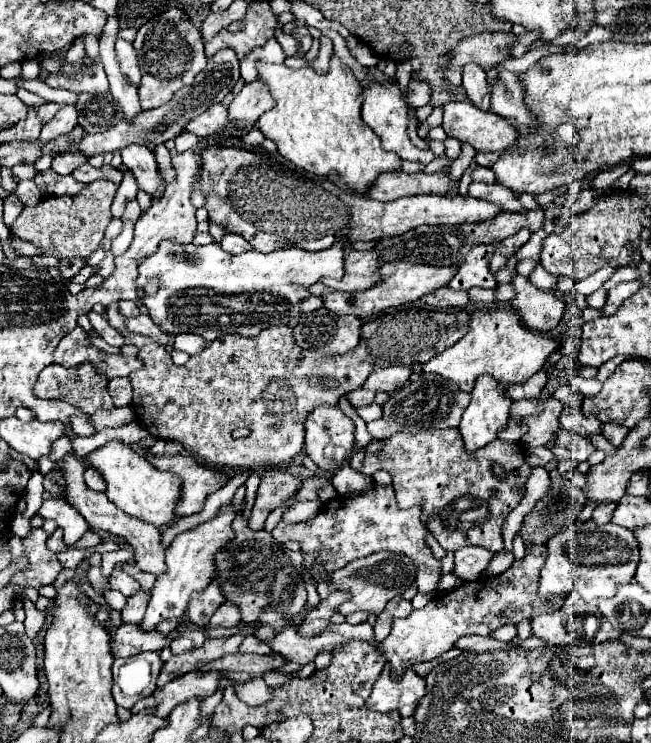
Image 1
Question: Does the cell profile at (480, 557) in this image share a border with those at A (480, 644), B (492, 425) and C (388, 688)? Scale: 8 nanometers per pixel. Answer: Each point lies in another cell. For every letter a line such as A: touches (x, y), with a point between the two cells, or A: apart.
A: apart
B: apart
C: apart

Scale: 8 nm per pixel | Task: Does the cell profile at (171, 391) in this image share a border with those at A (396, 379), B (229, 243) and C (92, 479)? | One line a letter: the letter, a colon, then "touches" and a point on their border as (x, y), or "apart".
A: touches (383, 367)
B: apart
C: apart

